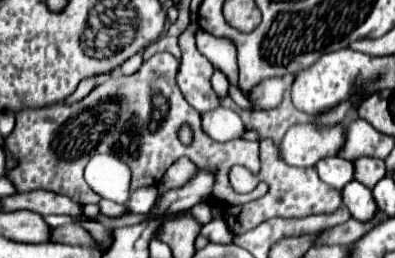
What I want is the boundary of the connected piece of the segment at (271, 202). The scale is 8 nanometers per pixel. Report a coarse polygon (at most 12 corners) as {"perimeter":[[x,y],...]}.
{"perimeter":[[260,141],[264,197],[224,209],[234,235],[272,217],[332,213],[340,191]]}

